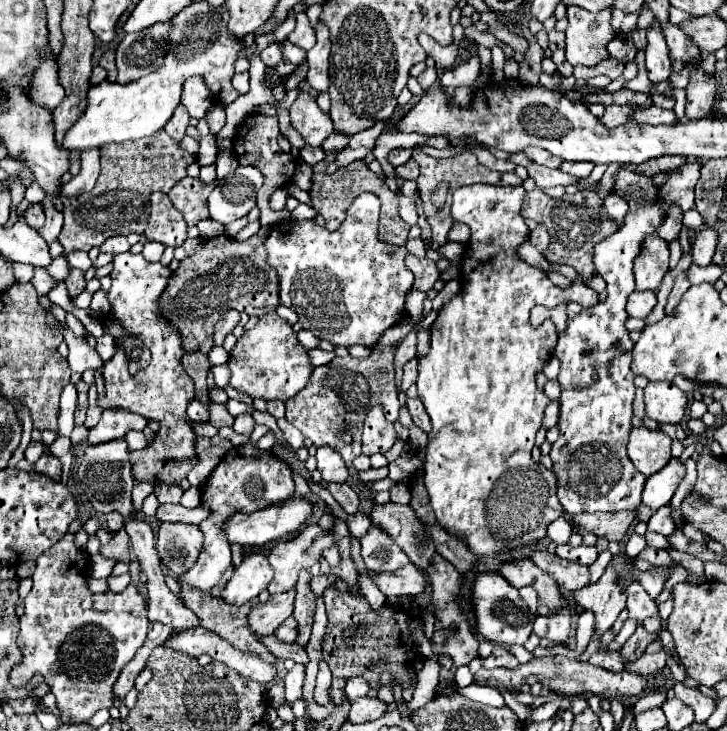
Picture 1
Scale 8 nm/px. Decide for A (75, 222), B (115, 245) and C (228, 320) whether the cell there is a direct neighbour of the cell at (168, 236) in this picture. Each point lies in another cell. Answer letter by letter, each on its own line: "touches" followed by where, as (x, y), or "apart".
A: touches (149, 207)
B: apart
C: apart

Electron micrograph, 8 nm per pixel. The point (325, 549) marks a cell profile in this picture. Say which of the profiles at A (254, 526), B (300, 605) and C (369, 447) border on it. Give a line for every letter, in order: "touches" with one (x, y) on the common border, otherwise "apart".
A: touches (290, 537)
B: touches (298, 576)
C: apart

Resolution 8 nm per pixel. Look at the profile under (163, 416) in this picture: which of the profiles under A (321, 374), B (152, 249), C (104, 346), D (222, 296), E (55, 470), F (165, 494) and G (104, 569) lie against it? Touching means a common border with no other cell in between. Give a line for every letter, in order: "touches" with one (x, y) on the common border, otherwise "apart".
A: apart
B: touches (147, 260)
C: touches (112, 357)
D: touches (168, 320)
E: apart
F: touches (167, 482)
G: apart

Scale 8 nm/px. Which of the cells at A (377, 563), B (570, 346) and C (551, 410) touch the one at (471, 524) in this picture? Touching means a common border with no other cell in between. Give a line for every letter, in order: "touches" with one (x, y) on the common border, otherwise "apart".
A: apart
B: touches (556, 492)
C: touches (543, 413)

